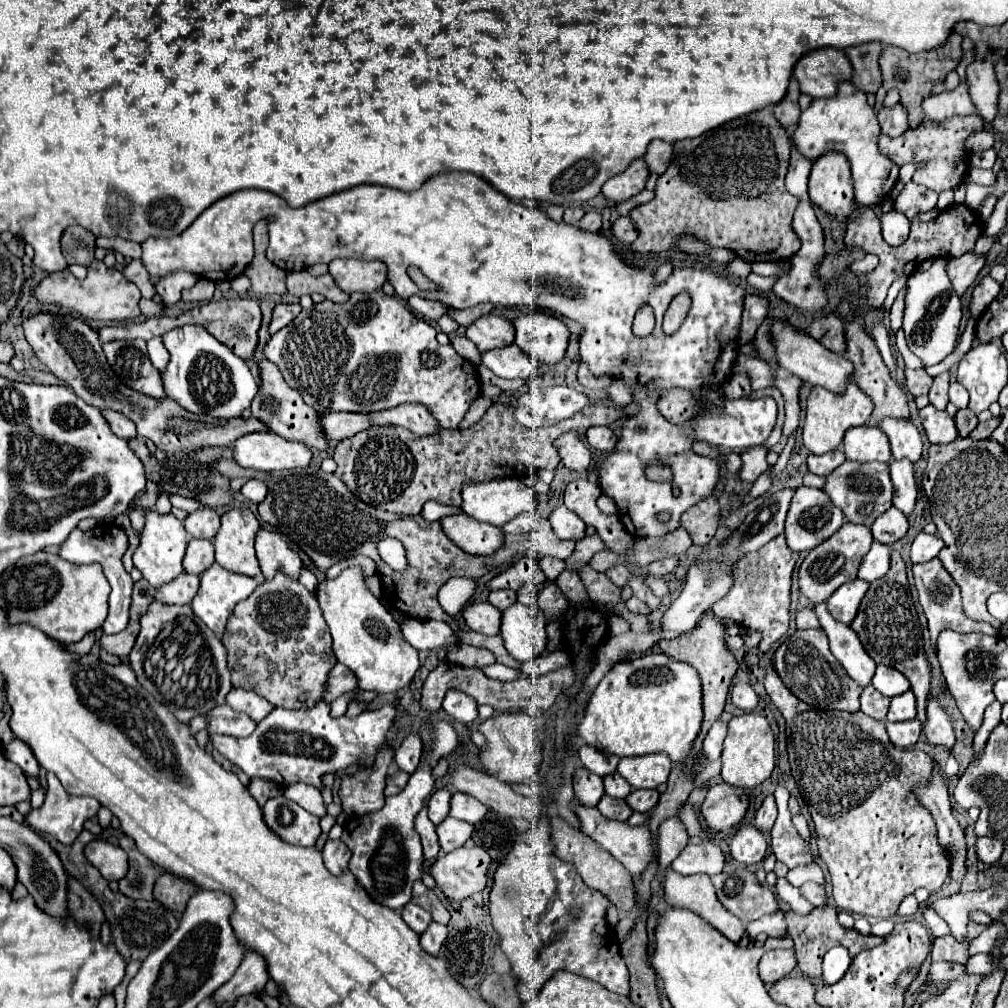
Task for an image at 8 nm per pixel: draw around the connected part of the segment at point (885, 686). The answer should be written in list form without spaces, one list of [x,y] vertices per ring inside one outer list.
[[[878,665],[872,685],[886,697],[896,697],[910,689],[910,683],[906,681],[906,677],[902,677],[902,673],[898,673],[898,669],[888,667],[888,665]]]

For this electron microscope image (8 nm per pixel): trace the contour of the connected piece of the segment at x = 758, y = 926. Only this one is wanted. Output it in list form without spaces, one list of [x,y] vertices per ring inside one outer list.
[[[774,913],[768,917],[760,917],[758,921],[750,921],[750,925],[746,925],[746,933],[754,939],[756,935],[764,933],[770,937],[782,937],[786,933],[786,925],[784,925],[784,917],[782,913]]]

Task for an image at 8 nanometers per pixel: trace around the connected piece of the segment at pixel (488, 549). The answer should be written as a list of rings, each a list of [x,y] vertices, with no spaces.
[[[466,513],[444,517],[442,527],[446,535],[470,555],[490,555],[494,549],[502,547],[504,541],[504,531],[500,527],[474,521]]]

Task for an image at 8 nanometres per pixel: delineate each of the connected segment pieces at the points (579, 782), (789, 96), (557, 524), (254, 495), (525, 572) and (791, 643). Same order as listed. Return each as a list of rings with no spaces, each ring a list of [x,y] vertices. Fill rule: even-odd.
[[[578,767],[574,773],[574,793],[582,805],[594,807],[600,801],[600,797],[604,795],[602,777],[590,773],[584,767]]]
[[[792,77],[792,79],[790,79],[790,85],[788,85],[788,91],[786,91],[786,95],[784,95],[784,99],[778,101],[778,105],[772,107],[774,117],[778,119],[778,123],[780,123],[782,127],[790,129],[790,131],[798,125],[798,117],[800,117],[798,95],[800,95],[798,81]]]
[[[564,505],[554,509],[554,513],[550,515],[550,523],[554,533],[560,539],[572,539],[572,541],[580,541],[582,537],[586,537],[586,525],[584,521],[570,509],[566,509]]]
[[[250,479],[242,485],[242,495],[252,501],[252,503],[260,503],[264,497],[266,497],[266,485],[262,481],[256,481],[256,479]]]
[[[522,557],[512,567],[508,567],[504,573],[494,577],[488,583],[488,587],[490,589],[514,589],[514,591],[518,591],[524,583],[532,581],[532,577],[536,575],[536,569],[540,569],[538,567],[538,559]]]
[[[806,629],[794,631],[774,653],[774,667],[776,673],[782,677],[784,685],[802,701],[818,709],[840,709],[854,713],[860,709],[858,697],[862,687],[846,677],[842,665],[838,665],[836,657],[830,653],[828,637],[824,629]]]

